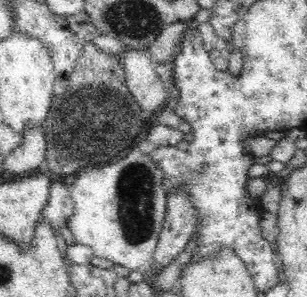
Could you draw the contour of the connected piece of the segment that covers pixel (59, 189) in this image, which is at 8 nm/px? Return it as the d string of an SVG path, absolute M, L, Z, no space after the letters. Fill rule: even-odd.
M53 177L53 179L41 218L50 223L53 232L61 239L63 233L66 232L67 220L73 213L75 204L70 194L70 188L61 182L60 178Z

